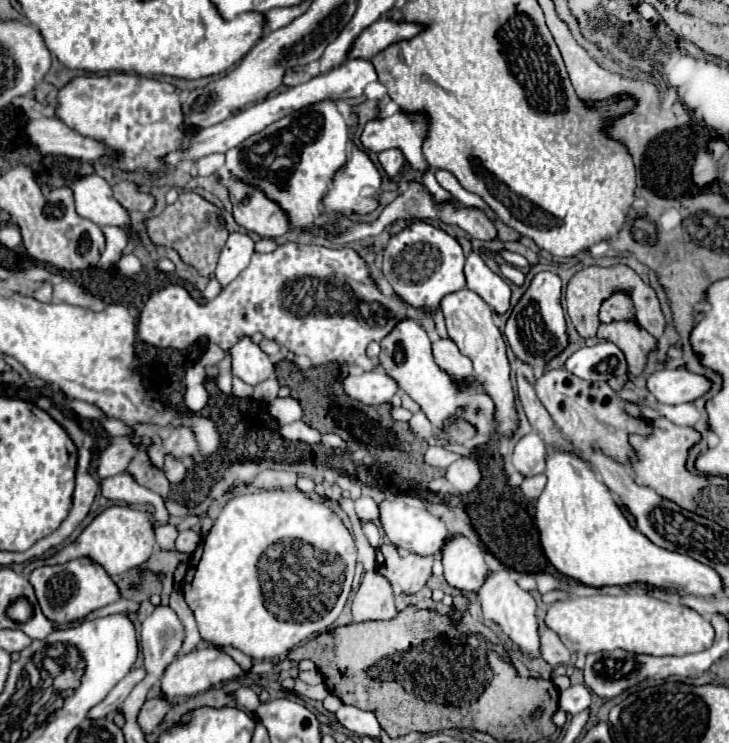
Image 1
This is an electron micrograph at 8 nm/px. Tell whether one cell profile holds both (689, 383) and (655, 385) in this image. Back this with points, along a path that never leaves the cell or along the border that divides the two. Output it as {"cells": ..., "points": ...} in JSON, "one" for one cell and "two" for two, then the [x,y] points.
{"cells":"one","points":[[672,388]]}

